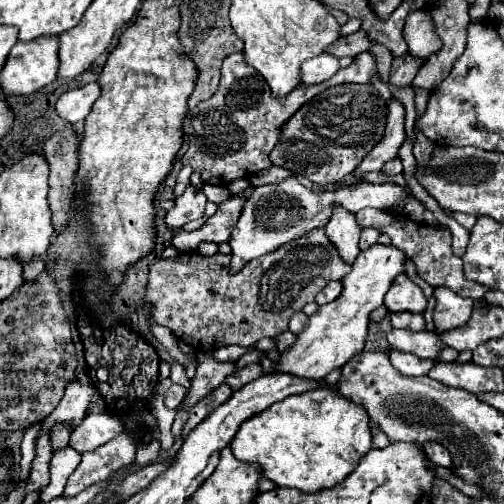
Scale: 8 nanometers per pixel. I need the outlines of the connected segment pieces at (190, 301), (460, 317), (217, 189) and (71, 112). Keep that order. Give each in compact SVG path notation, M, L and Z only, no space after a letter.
M316 229L310 235L300 237L288 245L282 245L274 253L262 255L250 261L240 273L228 273L230 255L216 253L212 257L204 257L200 253L180 253L174 259L160 259L150 267L148 285L144 293L144 305L152 305L150 315L158 325L168 327L178 339L188 343L196 353L208 353L224 345L242 345L252 347L260 337L276 337L278 333L288 329L288 321L292 313L302 311L302 307L314 301L316 293L324 289L324 285L332 279L342 279L350 265L340 261L336 247L324 235L324 229Z
M448 287L434 289L436 307L434 307L434 325L436 333L444 333L456 327L462 327L472 315L472 299L464 299L450 291Z
M205 183L202 190L207 197L207 200L217 205L225 202L230 198L230 192L226 186L210 185L208 183Z
M88 83L84 87L70 89L62 93L60 99L56 101L56 113L70 123L84 121L84 117L90 113L90 107L98 99L98 95L100 95L98 83Z

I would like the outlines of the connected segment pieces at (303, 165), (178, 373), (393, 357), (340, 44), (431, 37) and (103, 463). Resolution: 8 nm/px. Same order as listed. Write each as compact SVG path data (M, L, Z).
M346 83L330 87L312 97L288 123L280 135L280 143L272 149L272 163L302 175L318 185L338 183L350 175L372 147L384 137L388 107L372 85Z
M172 361L172 363L170 363L170 369L172 369L172 373L170 373L170 379L172 379L172 383L178 383L178 385L182 385L182 387L186 389L186 395L188 395L188 383L190 383L190 379L186 377L186 371L184 371L184 367L182 367L180 363Z
M392 351L390 353L390 361L394 365L394 369L398 369L404 375L410 377L420 377L420 375L428 375L428 371L434 367L436 361L432 359L420 359L412 353L400 353L400 351Z
M356 31L352 35L346 35L346 37L340 37L336 43L332 43L332 47L328 47L328 55L334 55L334 57L356 57L364 51L368 51L374 43L368 41L368 35L364 31Z
M416 9L406 17L406 25L402 31L412 57L428 61L434 53L442 49L442 41L434 29L434 19L428 11Z
M122 431L116 439L82 455L80 465L70 475L64 497L78 495L82 489L108 479L114 471L130 465L136 459L136 439L130 431Z

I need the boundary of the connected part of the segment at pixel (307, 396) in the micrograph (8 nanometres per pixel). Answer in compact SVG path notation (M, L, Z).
M318 387L244 421L230 447L236 459L260 463L264 477L276 485L316 493L344 481L372 449L370 419L364 407L344 399L334 387Z

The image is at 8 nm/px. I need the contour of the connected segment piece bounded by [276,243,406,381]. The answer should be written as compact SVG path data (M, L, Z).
M372 245L362 251L352 263L352 271L342 279L342 293L332 303L322 305L314 315L308 317L304 329L296 335L296 341L290 349L280 353L276 363L276 373L290 373L294 377L304 377L312 381L324 379L330 371L340 369L350 357L364 349L368 335L368 315L372 309L384 303L394 277L404 273L406 255L392 245Z

